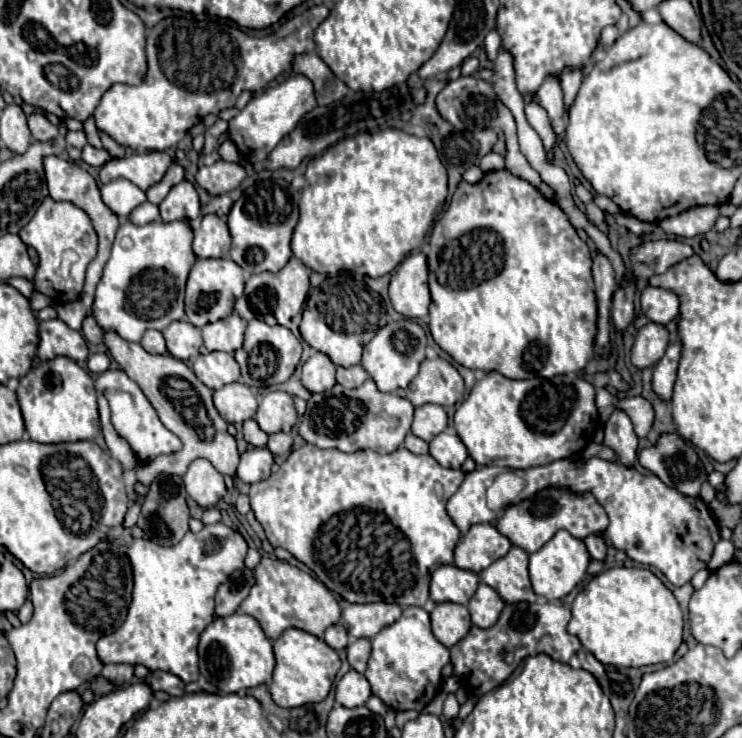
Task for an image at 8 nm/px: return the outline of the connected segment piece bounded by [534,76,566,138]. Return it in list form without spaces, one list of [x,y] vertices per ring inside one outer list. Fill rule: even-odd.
[[[546,76],[546,80],[542,82],[542,86],[538,88],[534,102],[542,104],[552,120],[552,126],[556,130],[558,138],[564,138],[564,94],[560,88],[560,82],[556,80],[556,76]]]

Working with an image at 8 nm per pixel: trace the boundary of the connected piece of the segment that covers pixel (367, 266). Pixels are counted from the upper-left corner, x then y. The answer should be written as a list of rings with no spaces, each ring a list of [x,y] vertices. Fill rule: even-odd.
[[[388,128],[388,130],[379,131],[364,131],[362,134],[357,134],[351,138],[344,138],[338,144],[330,146],[322,156],[314,158],[308,164],[306,170],[306,186],[302,190],[302,198],[300,198],[300,220],[296,224],[294,236],[292,236],[292,254],[302,260],[306,264],[306,268],[320,272],[320,274],[338,274],[338,272],[356,272],[362,276],[370,276],[370,278],[380,278],[384,274],[390,274],[404,258],[410,250],[414,250],[416,246],[420,246],[420,242],[424,240],[424,236],[430,232],[432,222],[438,214],[438,210],[442,208],[444,200],[446,200],[446,168],[442,166],[438,152],[434,148],[434,144],[428,138],[418,138],[406,132],[400,132],[396,128]]]

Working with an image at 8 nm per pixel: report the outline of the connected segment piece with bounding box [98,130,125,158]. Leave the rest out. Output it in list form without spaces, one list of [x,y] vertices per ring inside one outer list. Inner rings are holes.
[[[98,130],[103,147],[108,151],[112,158],[121,158],[125,155],[125,148],[112,140],[108,135]]]

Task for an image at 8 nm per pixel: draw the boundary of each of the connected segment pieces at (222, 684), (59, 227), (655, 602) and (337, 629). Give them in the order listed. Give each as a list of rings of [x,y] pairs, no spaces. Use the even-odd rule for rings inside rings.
[[[230,614],[226,618],[214,618],[214,622],[200,636],[198,658],[200,674],[222,694],[266,684],[272,678],[276,666],[272,642],[266,638],[258,620],[248,614]]]
[[[46,198],[36,210],[34,218],[20,230],[20,238],[40,256],[40,264],[34,276],[36,290],[58,302],[76,300],[84,286],[86,268],[96,256],[98,248],[98,236],[88,214],[70,202],[56,202],[52,198]],[[84,236],[90,236],[88,244],[84,244]]]
[[[608,568],[600,574],[596,574],[588,586],[578,592],[578,596],[572,602],[572,618],[568,622],[568,632],[578,636],[582,646],[596,656],[602,664],[610,666],[628,666],[628,668],[640,668],[650,664],[662,664],[670,662],[682,644],[682,628],[684,618],[682,610],[674,598],[674,594],[662,584],[658,576],[654,576],[646,568]]]
[[[338,622],[338,624],[332,624],[328,630],[326,630],[326,634],[324,634],[324,642],[328,644],[328,646],[332,646],[334,650],[344,650],[346,646],[348,646],[348,632],[346,632],[346,628],[342,628],[342,624]]]

